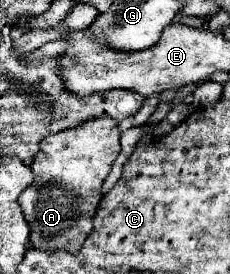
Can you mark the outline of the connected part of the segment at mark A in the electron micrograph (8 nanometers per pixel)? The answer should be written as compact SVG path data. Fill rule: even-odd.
M99 118L47 136L31 162L33 184L19 196L19 206L31 226L31 246L43 252L71 252L85 242L93 228L93 216L103 198L101 186L121 152L117 122Z

